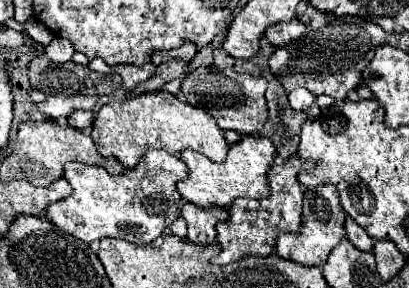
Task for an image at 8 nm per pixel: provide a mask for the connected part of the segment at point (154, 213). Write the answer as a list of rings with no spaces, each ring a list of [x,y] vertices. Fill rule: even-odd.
[[[147,149],[133,169],[119,175],[109,175],[101,167],[69,161],[65,165],[65,179],[73,187],[73,195],[49,203],[45,217],[63,233],[73,235],[85,243],[101,241],[103,237],[125,239],[129,243],[151,243],[167,229],[179,213],[175,213],[181,199],[175,183],[187,175],[187,165],[163,149]]]

